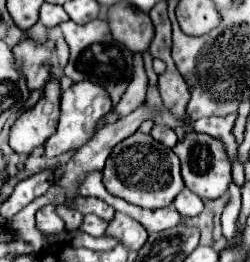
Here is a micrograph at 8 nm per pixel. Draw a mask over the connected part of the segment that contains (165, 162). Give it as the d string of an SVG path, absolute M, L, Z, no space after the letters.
M136 131L112 149L104 165L104 185L112 195L146 209L168 207L184 189L184 181L180 177L180 161L174 151L160 145L156 139L152 139L152 135L144 135L142 131Z

